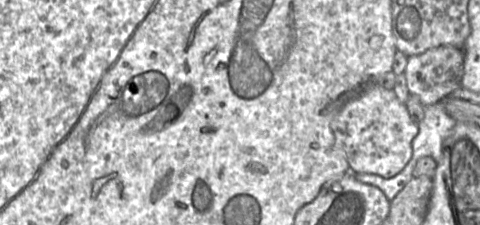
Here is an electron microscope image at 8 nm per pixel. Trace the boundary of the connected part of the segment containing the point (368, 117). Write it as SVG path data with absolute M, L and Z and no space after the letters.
M378 84L371 85L360 96L347 102L331 121L336 148L346 157L353 174L374 174L392 178L400 173L412 157L412 141L419 131L419 124L409 115L406 104L401 103L395 92Z

